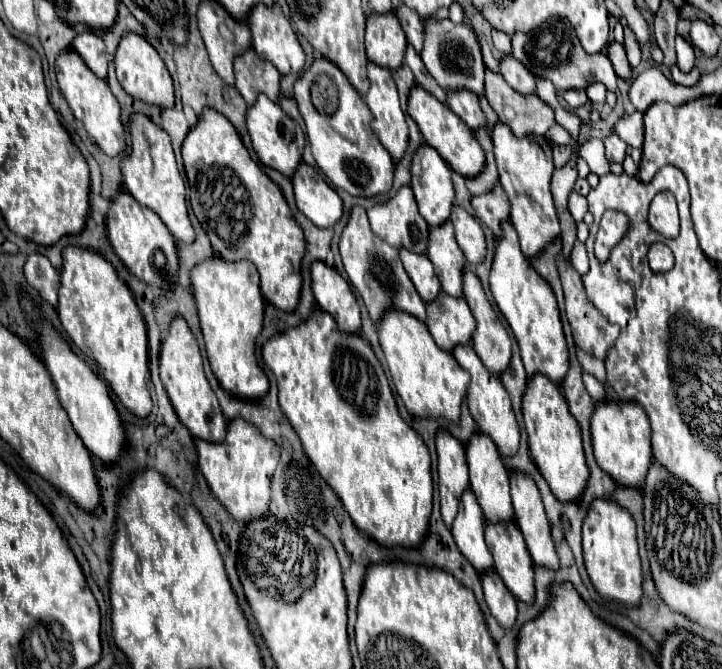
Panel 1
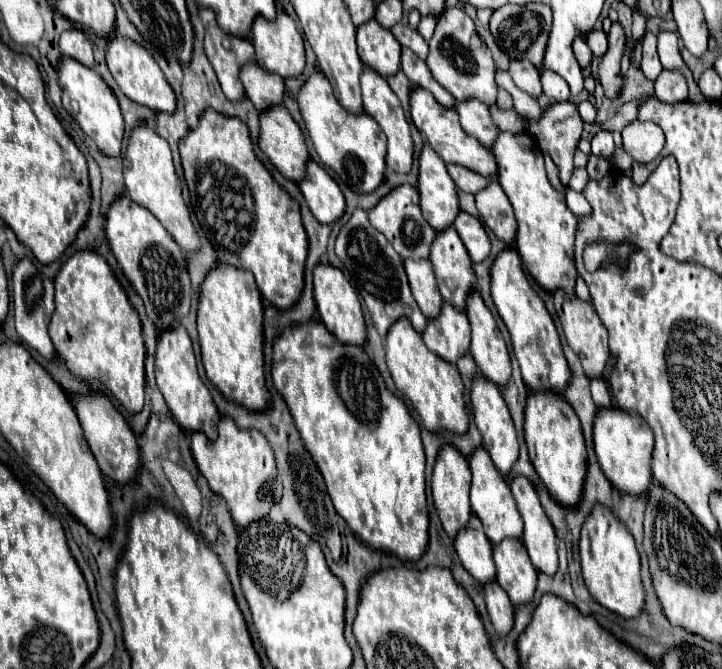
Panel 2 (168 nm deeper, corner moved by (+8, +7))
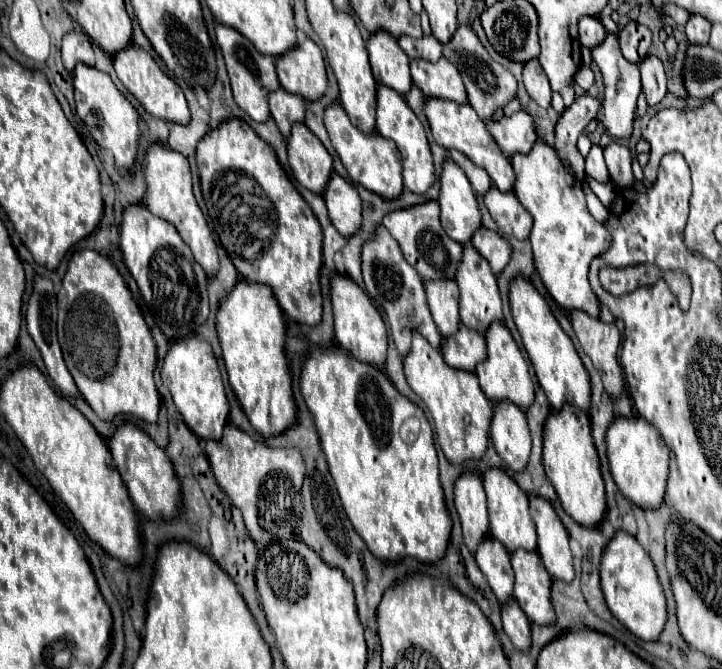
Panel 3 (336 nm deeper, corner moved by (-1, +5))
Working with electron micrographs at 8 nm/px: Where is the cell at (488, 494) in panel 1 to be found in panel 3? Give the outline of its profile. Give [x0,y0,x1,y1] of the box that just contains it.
[482,467,536,553]

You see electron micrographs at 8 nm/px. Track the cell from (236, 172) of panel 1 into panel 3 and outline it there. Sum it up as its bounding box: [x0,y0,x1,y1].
[196,119,322,325]

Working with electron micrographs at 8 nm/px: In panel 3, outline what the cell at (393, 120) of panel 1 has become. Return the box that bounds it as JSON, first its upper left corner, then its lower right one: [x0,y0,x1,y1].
[376,85,434,193]

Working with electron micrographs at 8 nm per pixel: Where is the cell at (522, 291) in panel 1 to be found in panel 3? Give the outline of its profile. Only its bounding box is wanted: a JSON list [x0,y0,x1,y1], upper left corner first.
[508,277,590,411]

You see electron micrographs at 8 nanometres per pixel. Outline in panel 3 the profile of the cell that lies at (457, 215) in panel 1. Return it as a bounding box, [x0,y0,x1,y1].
[472,227,512,275]

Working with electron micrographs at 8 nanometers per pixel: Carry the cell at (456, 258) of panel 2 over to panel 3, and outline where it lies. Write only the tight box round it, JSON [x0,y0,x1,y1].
[456,243,502,333]

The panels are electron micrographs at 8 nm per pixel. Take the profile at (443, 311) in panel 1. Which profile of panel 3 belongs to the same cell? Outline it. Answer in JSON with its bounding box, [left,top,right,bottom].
[440,325,486,371]

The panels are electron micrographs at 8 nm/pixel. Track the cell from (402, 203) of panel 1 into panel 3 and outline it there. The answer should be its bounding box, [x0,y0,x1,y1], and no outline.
[382,201,462,279]

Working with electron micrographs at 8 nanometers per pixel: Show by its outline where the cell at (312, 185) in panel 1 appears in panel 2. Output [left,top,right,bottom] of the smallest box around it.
[299,161,345,225]

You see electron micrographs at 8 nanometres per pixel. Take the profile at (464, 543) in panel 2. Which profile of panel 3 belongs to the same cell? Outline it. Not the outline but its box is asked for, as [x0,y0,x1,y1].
[474,537,512,603]

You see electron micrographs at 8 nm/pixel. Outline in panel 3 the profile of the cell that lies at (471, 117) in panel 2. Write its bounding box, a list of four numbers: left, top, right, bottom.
[486,111,536,157]

